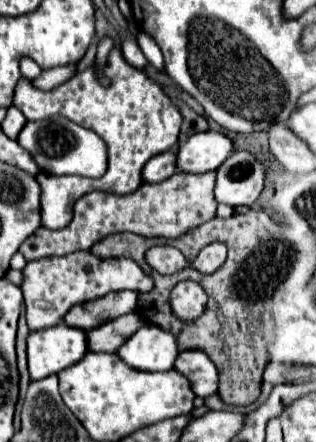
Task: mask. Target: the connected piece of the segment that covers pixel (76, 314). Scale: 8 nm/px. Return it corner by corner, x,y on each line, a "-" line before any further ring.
123,290
123,292
111,292
103,298
97,300
89,300
83,302
79,306
73,306
67,316
65,322
69,326
81,328
81,330
93,330
95,326
101,326
103,322
115,320
117,314
131,314
137,308
137,294
131,290

